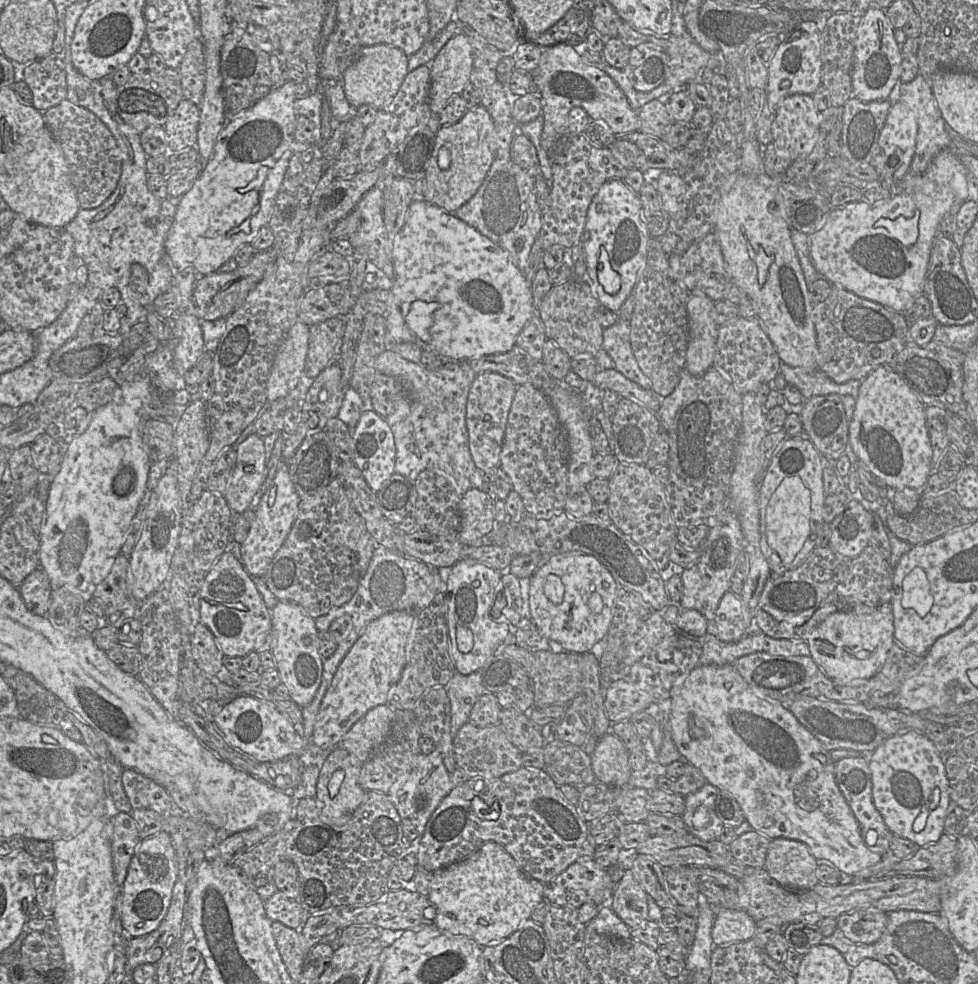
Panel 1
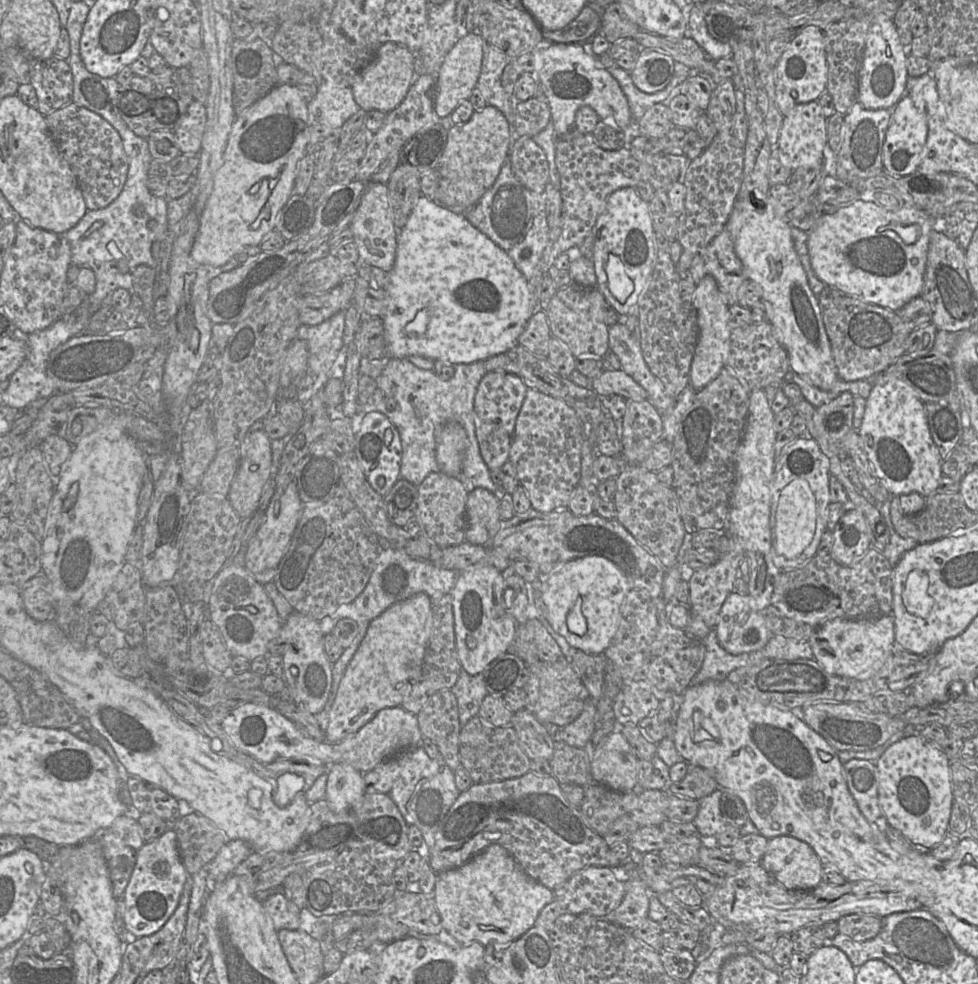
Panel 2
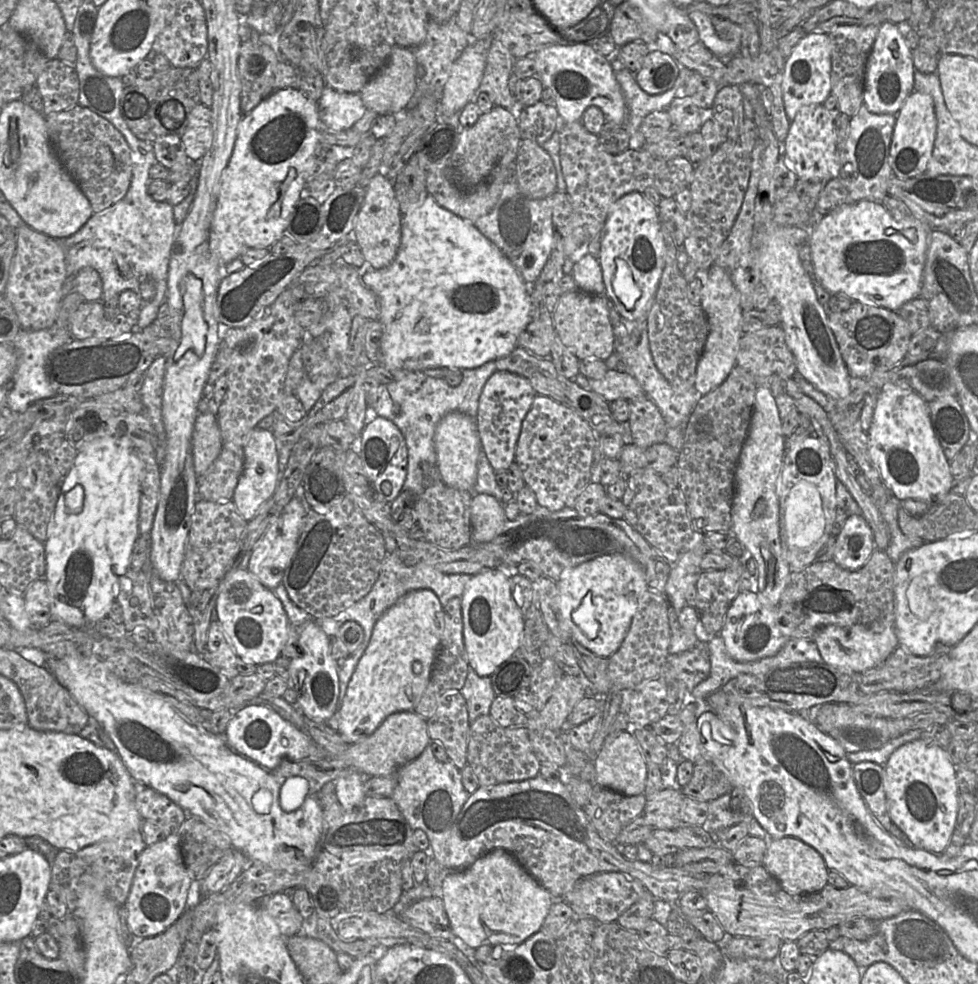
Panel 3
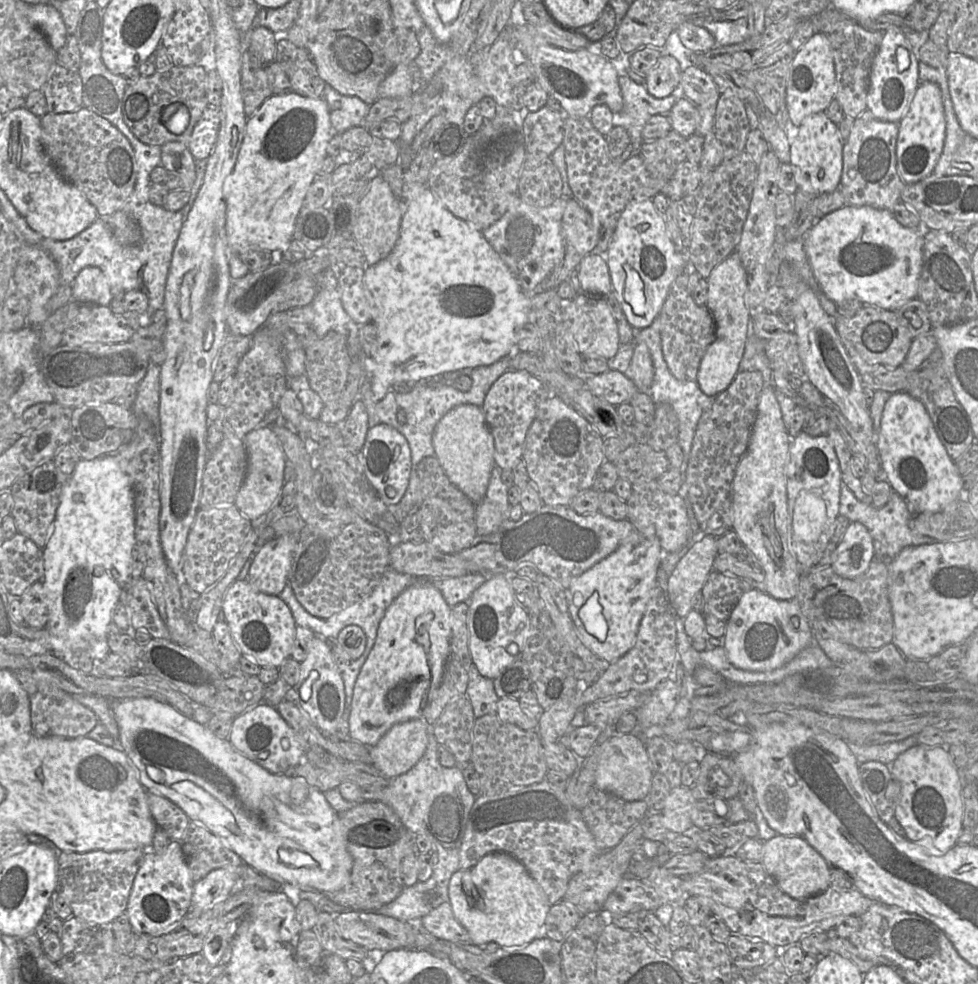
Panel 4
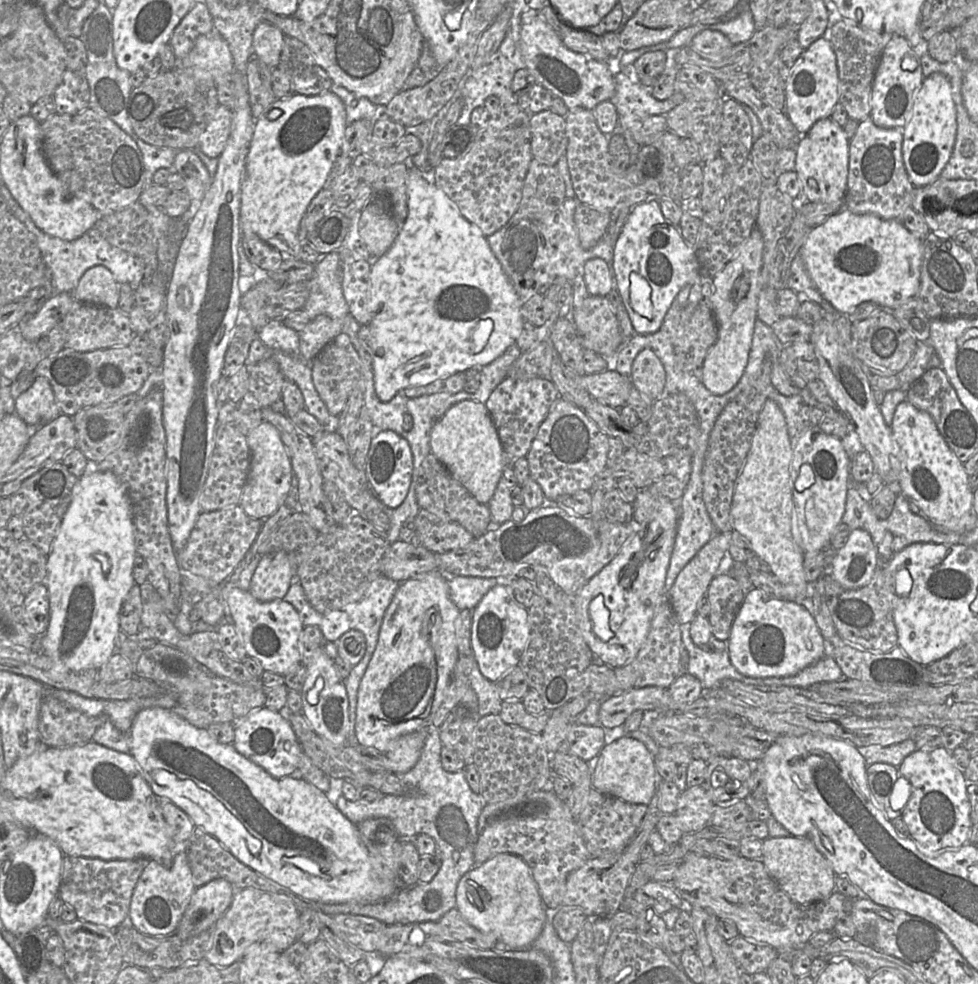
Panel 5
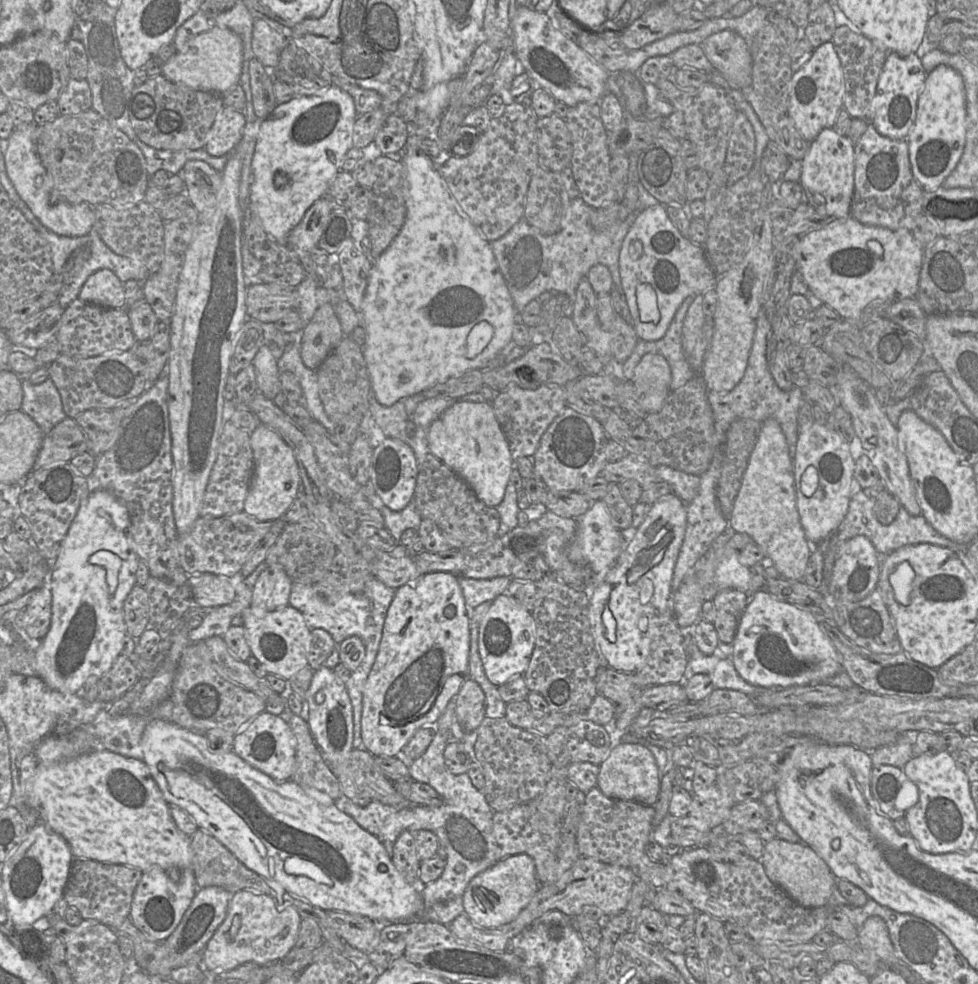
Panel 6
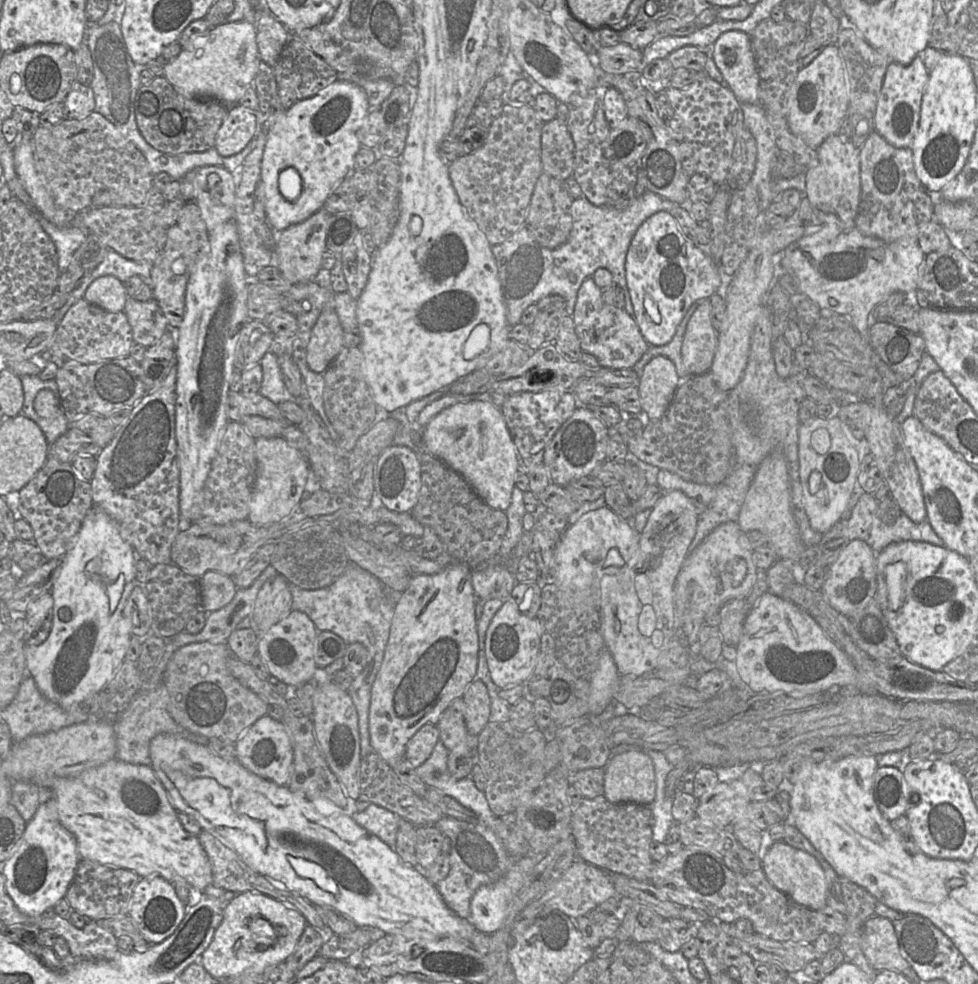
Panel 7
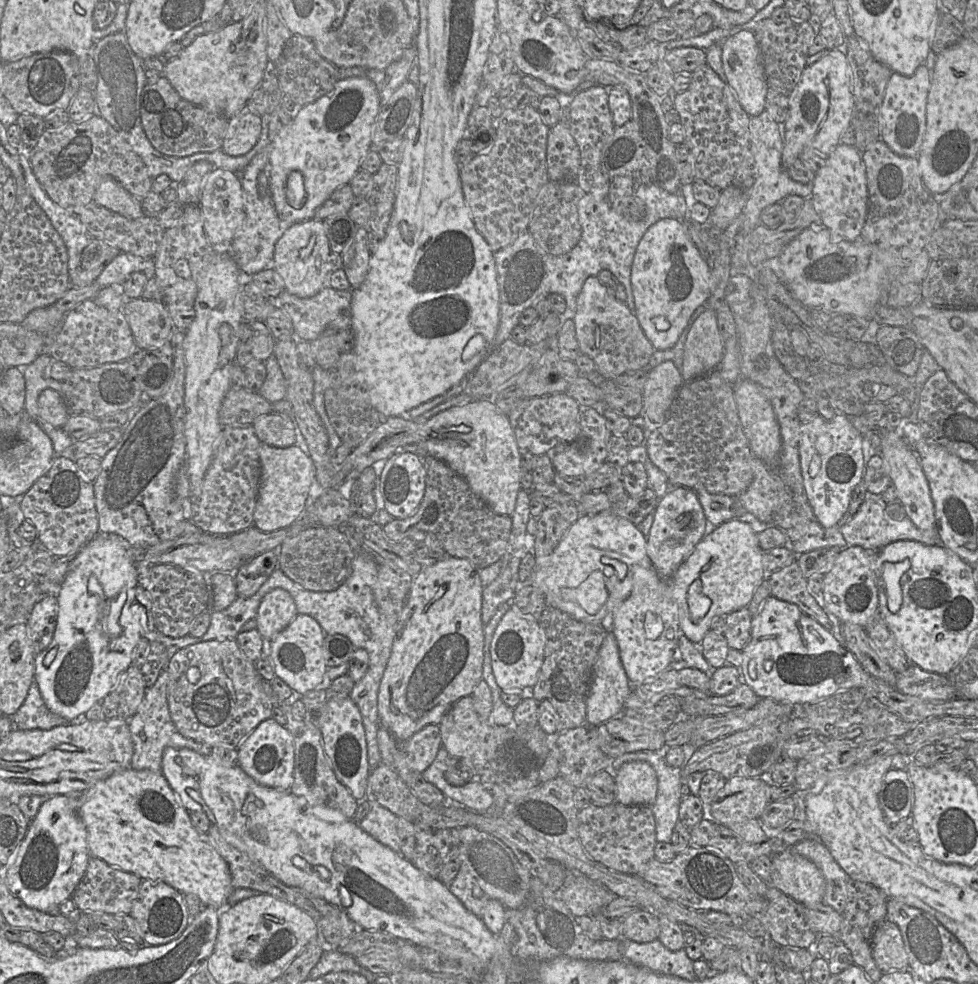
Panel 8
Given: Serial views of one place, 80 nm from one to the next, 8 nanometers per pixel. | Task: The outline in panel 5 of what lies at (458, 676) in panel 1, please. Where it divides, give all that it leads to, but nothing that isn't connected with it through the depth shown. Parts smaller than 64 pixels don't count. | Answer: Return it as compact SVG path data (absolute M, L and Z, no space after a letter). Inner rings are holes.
M470 638L470 653L472 654L473 657L473 663L469 673L469 684L478 697L477 717L482 718L487 715L499 715L501 712L503 701L498 693L497 685L489 681L482 675L472 650L471 638Z

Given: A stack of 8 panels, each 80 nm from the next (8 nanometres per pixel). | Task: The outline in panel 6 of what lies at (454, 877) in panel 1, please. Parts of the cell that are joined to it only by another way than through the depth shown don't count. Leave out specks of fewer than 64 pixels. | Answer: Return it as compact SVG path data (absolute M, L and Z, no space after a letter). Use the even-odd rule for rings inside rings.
M516 854L503 858L471 879L463 894L464 913L482 928L498 928L514 920L529 904L539 887L532 857Z

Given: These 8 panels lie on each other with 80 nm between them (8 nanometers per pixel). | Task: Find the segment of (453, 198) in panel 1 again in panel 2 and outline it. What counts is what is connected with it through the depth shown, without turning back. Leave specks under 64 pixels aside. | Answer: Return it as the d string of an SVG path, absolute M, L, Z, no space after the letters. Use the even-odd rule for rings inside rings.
M490 105L474 111L467 122L450 128L438 165L436 202L458 214L470 209L491 188L503 164L509 161L515 138L504 115Z

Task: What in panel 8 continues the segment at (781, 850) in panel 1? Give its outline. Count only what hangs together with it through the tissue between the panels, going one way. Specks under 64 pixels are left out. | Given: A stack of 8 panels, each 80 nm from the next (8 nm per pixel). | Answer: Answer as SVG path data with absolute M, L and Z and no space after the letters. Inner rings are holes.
M792 850L772 857L770 884L804 907L822 903L824 879L819 869Z

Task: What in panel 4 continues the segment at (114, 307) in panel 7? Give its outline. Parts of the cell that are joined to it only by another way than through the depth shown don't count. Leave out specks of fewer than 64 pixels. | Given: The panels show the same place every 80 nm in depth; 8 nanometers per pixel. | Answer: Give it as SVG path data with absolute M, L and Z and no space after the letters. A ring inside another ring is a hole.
M85 267L72 283L72 301L109 306L113 295L106 276L98 267Z

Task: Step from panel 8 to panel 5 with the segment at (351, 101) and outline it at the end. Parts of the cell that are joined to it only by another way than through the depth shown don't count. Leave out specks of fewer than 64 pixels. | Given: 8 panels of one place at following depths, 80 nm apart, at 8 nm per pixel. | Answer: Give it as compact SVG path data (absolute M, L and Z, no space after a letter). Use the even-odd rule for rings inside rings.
M330 90L326 91L325 93L320 94L320 95L306 96L306 95L295 94L295 95L289 97L289 98L286 98L286 99L277 99L271 105L271 109L273 109L273 108L280 109L282 111L281 115L278 118L274 119L274 120L268 120L267 119L267 113L265 113L260 118L256 119L255 126L254 126L254 132L253 132L253 136L252 136L252 139L251 139L251 143L250 143L249 152L247 154L246 161L245 161L245 178L244 178L244 180L241 183L241 205L240 205L240 217L239 217L240 228L241 228L241 242L242 242L242 232L243 231L252 231L260 239L262 239L267 244L269 244L270 246L274 247L275 249L280 251L282 254L284 254L285 257L287 257L287 258L299 258L300 241L298 239L298 232L299 232L299 228L300 228L300 224L301 224L302 218L303 218L303 216L304 216L306 210L307 210L308 205L312 201L312 199L315 197L315 195L321 189L323 189L325 187L326 181L327 181L327 178L328 178L328 176L330 174L332 166L333 166L334 162L336 161L337 157L341 153L341 146L342 146L342 142L343 142L343 139L344 139L345 130L346 130L346 128L347 128L347 126L349 124L346 121L346 111L345 111L344 103L342 102L342 100L336 94L334 94Z

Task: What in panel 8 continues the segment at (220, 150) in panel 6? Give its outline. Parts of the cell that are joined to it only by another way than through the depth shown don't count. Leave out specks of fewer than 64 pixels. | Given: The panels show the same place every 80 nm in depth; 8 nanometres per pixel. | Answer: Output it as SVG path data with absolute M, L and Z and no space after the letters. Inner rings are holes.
M245 105L235 116L228 120L221 150L230 156L244 155L258 142L261 132L261 115Z

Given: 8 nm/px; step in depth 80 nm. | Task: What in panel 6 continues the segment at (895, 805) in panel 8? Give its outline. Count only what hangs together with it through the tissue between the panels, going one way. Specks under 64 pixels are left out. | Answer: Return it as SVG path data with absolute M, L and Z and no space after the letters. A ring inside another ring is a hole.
M891 765L872 768L870 791L879 811L890 820L904 817L905 812L895 808L895 800L901 787L901 770Z

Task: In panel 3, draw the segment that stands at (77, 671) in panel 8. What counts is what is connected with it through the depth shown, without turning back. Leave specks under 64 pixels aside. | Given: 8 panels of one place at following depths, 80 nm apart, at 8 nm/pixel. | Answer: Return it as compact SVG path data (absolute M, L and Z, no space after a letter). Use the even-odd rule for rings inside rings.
M114 437L94 439L79 449L70 471L61 480L44 542L44 579L51 599L52 618L72 628L83 628L107 617L118 594L118 581L130 568L132 548L139 536L139 500L144 474L144 465L134 449L121 446Z

